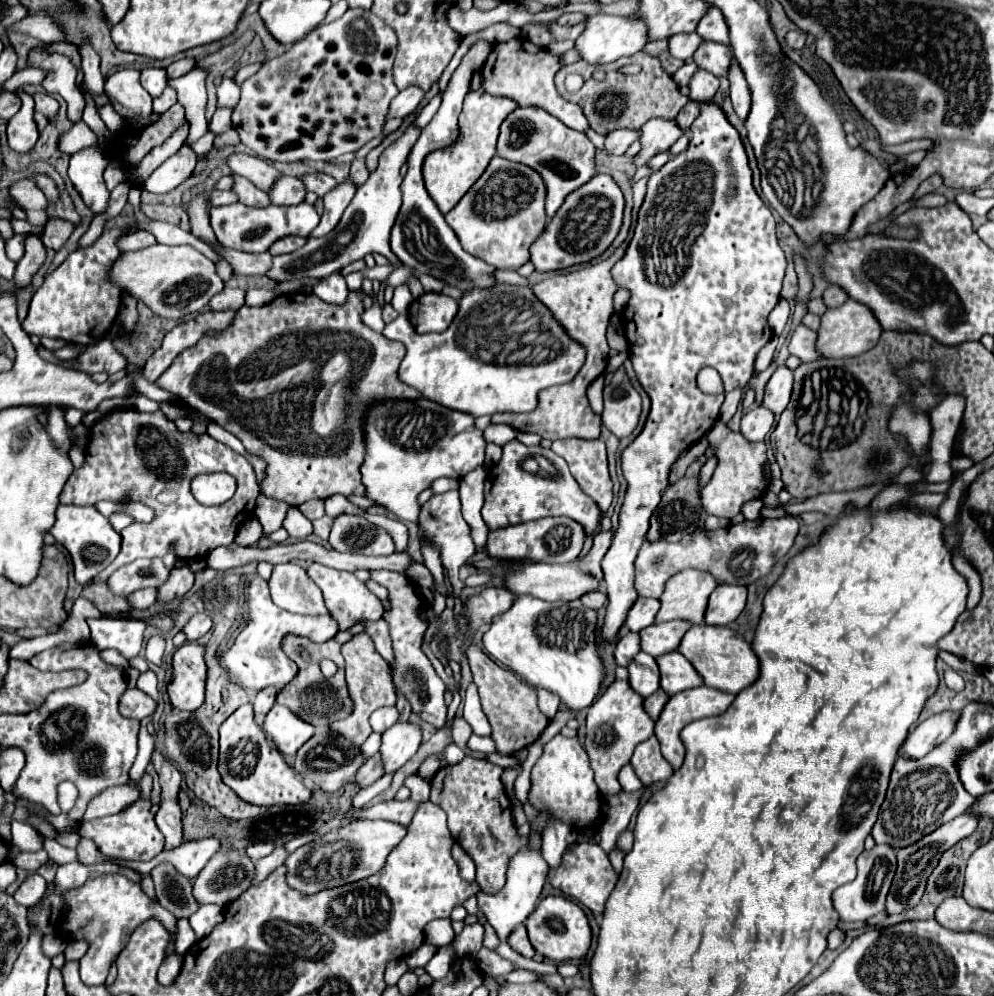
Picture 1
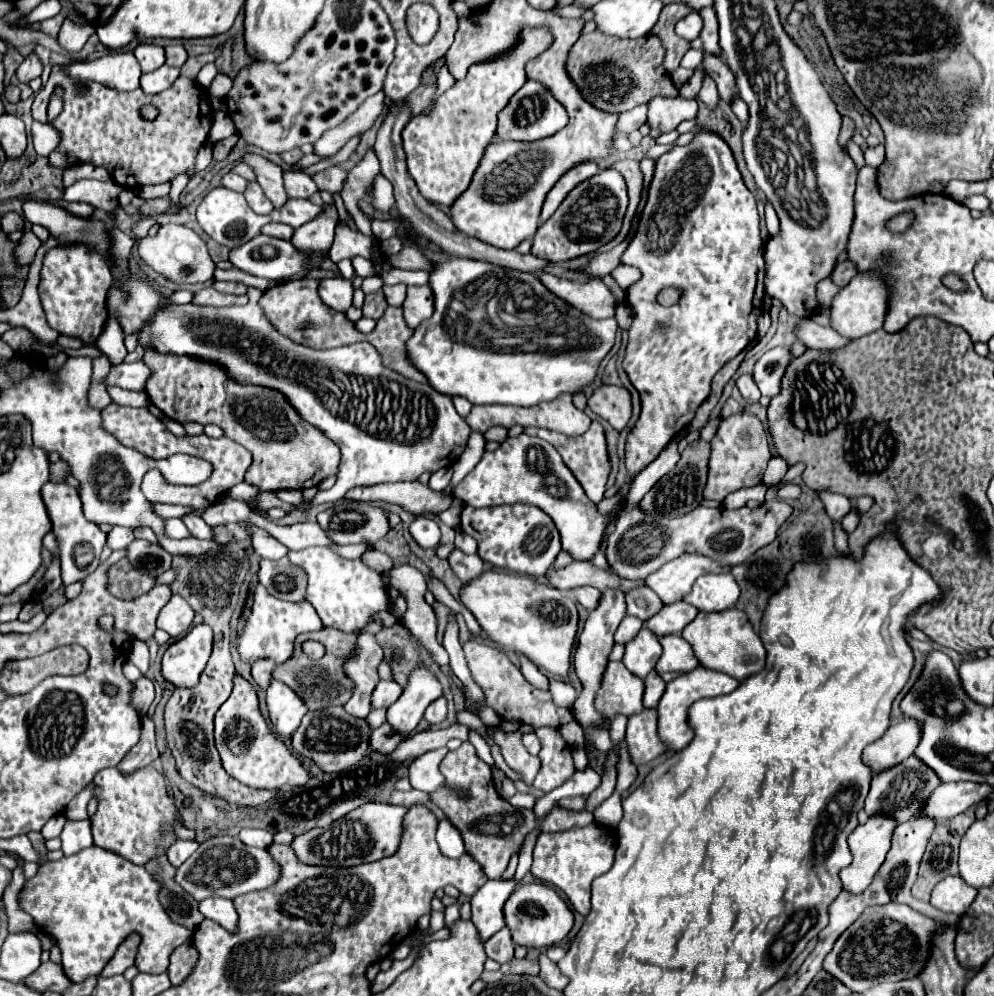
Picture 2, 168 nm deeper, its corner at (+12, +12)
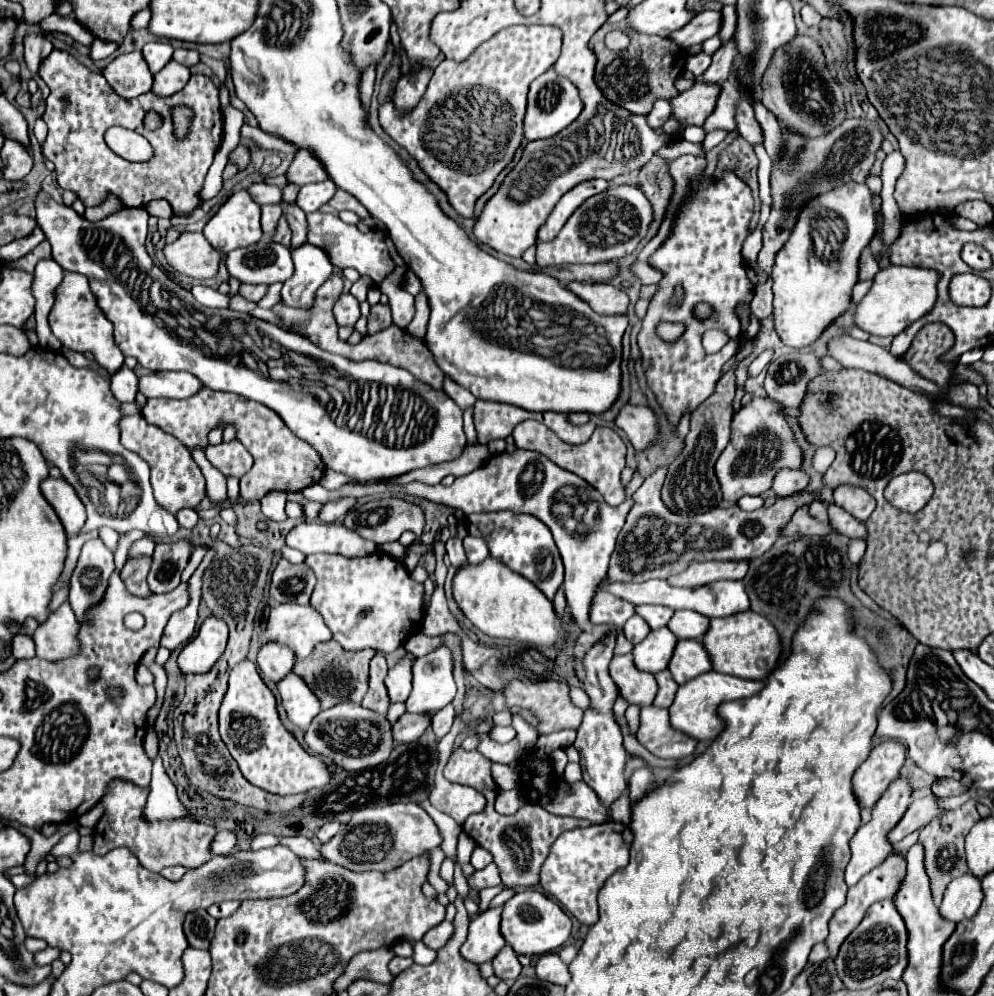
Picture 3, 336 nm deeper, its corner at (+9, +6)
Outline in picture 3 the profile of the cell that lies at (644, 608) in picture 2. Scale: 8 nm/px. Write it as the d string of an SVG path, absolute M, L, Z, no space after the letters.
M644 604L644 606L638 606L638 608L636 608L636 614L638 614L638 616L642 616L642 618L646 618L648 626L650 626L652 630L656 630L656 628L666 626L674 612L672 612L670 608L666 608L666 606L652 606L652 604Z

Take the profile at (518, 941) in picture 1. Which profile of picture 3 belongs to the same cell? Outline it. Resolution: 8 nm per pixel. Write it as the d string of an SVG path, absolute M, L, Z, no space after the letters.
M504 946L492 960L492 966L494 966L494 974L500 978L500 980L516 980L522 966L516 958L516 952L512 946Z

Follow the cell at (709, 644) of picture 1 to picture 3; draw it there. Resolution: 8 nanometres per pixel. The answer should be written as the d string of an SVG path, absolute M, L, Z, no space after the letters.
M752 610L710 620L710 628L702 636L702 644L712 660L712 670L744 680L764 680L776 668L780 656L778 632L770 622L766 622L766 618Z

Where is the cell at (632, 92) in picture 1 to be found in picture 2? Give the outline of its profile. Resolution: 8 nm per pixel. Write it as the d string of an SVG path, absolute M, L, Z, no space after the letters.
M595 30L591 34L581 34L581 38L575 42L567 60L567 72L587 102L599 110L619 114L635 108L637 104L649 102L653 96L673 98L679 94L679 90L673 86L671 74L663 68L663 58L665 48L653 34L623 40Z

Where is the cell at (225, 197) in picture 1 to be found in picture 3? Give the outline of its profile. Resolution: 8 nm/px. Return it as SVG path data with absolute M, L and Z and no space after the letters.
M258 182L258 184L250 184L248 188L248 194L252 196L252 200L256 204L276 204L280 202L282 198L282 190L276 188L276 186L268 186L264 182Z

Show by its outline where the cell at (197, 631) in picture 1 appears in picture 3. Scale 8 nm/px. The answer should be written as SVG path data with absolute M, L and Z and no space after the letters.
M206 554L204 562L200 564L200 568L192 574L192 578L188 580L188 590L190 590L190 602L174 612L166 624L166 630L162 634L162 646L166 646L168 650L174 650L182 644L186 644L192 634L194 634L194 628L196 628L196 618L198 618L198 604L200 604L200 578L202 578L202 572L204 568L208 566L212 554Z

